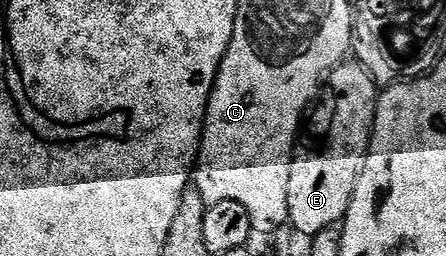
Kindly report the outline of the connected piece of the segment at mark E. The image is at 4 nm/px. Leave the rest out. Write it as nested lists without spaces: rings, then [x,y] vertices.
[[[360,62],[349,63],[338,64],[329,73],[327,90],[319,96],[322,112],[317,116],[317,125],[309,133],[304,133],[303,139],[293,150],[289,224],[297,227],[306,238],[338,227],[344,221],[361,171],[365,169],[365,157],[370,153],[369,142],[373,139],[379,85]]]

